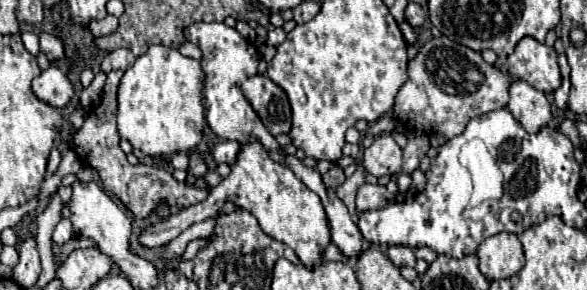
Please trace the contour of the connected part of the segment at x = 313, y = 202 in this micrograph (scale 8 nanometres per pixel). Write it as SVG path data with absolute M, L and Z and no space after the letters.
M250 138L246 144L240 146L236 162L230 168L232 168L230 176L210 190L206 202L188 206L180 210L178 214L162 220L160 224L146 228L138 236L138 242L146 248L164 246L170 240L174 240L180 232L184 232L188 226L214 218L226 202L232 202L252 212L260 228L268 232L268 236L272 236L274 240L280 240L286 246L290 246L306 268L316 266L320 262L320 252L330 242L330 228L328 228L328 220L320 204L320 198L312 190L306 188L306 184L290 170L288 164L276 164L270 158L268 150L256 138Z

